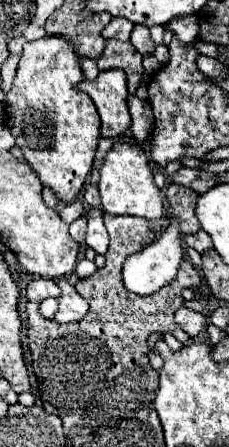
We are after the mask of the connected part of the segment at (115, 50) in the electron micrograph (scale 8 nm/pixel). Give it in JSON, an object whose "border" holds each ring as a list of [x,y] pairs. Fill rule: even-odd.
{"border":[[[109,39],[103,55],[97,59],[97,65],[101,71],[107,71],[107,69],[125,71],[127,81],[129,81],[129,93],[135,95],[143,79],[143,65],[141,65],[141,55],[129,41],[123,43],[117,39]]]}

